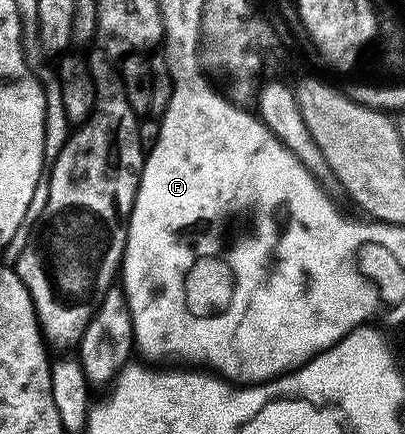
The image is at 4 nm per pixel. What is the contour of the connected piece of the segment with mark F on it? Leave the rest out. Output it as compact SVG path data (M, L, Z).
M184 53L180 57L180 62L174 68L174 84L172 86L172 98L166 107L163 117L159 118L160 134L156 137L156 142L152 145L152 150L147 150L144 158L144 169L140 172L140 186L136 192L136 202L132 208L132 214L128 217L128 238L124 244L124 259L122 262L122 288L124 296L128 298L128 313L132 316L132 339L138 353L144 357L149 357L152 361L185 361L188 367L203 367L205 370L211 371L213 374L219 375L221 378L227 379L232 383L239 383L241 386L258 385L265 381L271 381L273 377L282 377L285 373L291 373L293 369L300 368L312 357L316 357L323 349L328 349L336 342L341 341L345 332L348 330L348 317L358 317L356 311L348 309L348 295L342 291L348 291L348 277L340 277L340 258L353 253L353 248L349 240L344 241L342 231L348 221L342 217L337 211L335 205L324 195L323 189L317 178L312 176L307 168L290 150L284 147L274 136L271 131L266 128L259 116L246 113L246 109L239 104L233 104L232 101L225 96L223 92L215 93L212 90L213 82L202 72L201 66L198 64L197 54Z

